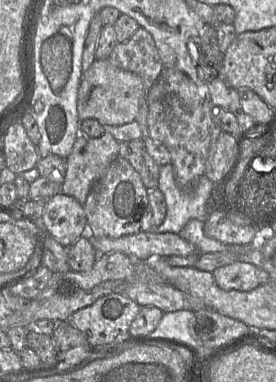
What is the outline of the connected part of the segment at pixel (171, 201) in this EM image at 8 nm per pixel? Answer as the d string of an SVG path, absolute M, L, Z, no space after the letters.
M161 165L157 187L165 197L167 210L163 223L154 232L179 234L191 219L205 222L207 215L215 210L210 194L213 183L203 175L194 193L185 193L175 181L172 165Z

